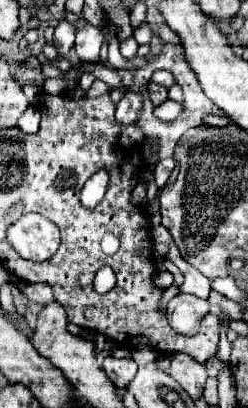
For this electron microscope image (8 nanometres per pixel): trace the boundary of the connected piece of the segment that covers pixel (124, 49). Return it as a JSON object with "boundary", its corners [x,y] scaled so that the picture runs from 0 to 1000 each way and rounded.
{"boundary":[[[536,91],[504,98],[480,98],[484,130],[508,145],[548,140],[556,115],[560,110]]]}

